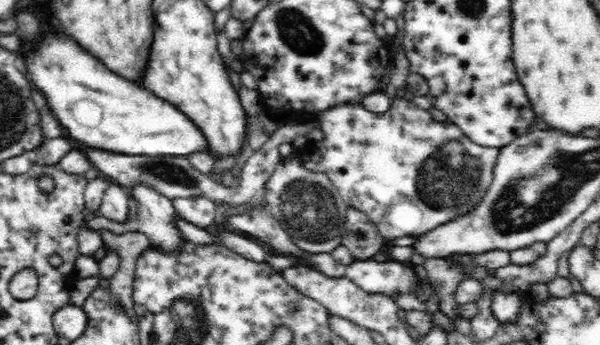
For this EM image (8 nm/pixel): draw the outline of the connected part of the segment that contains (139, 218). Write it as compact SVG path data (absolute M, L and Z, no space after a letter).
M145 182L133 184L132 187L128 189L128 193L137 203L136 219L134 221L119 223L118 221L111 221L100 214L97 216L91 216L91 214L89 214L85 216L86 220L83 225L97 231L106 229L118 235L126 232L140 232L147 235L147 237L149 237L149 245L155 247L177 247L179 242L185 240L177 226L175 226L174 221L178 215L171 199L159 193L155 188L145 184Z

